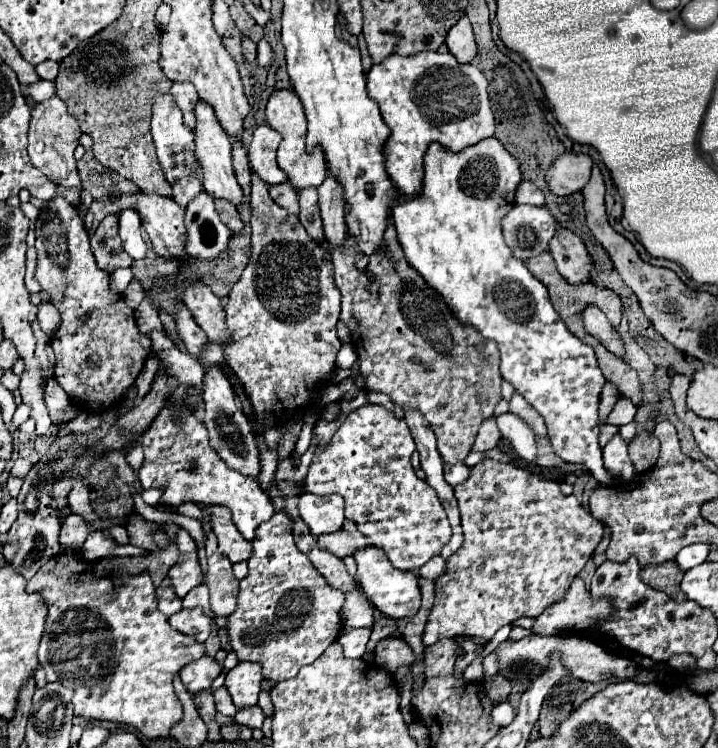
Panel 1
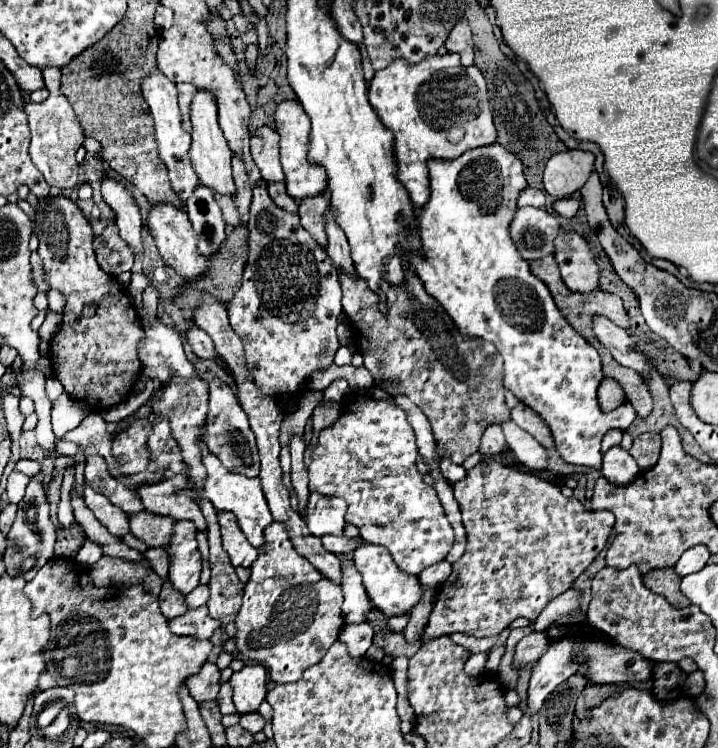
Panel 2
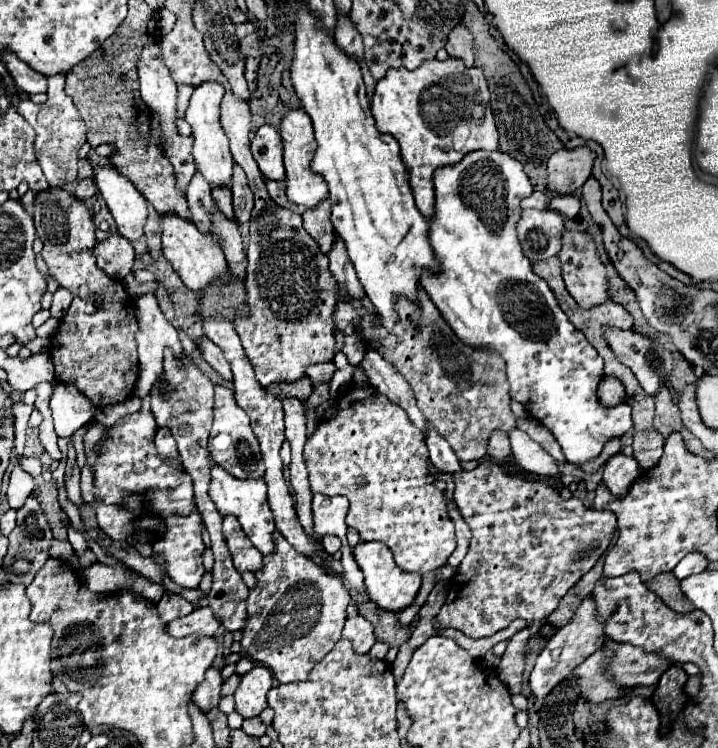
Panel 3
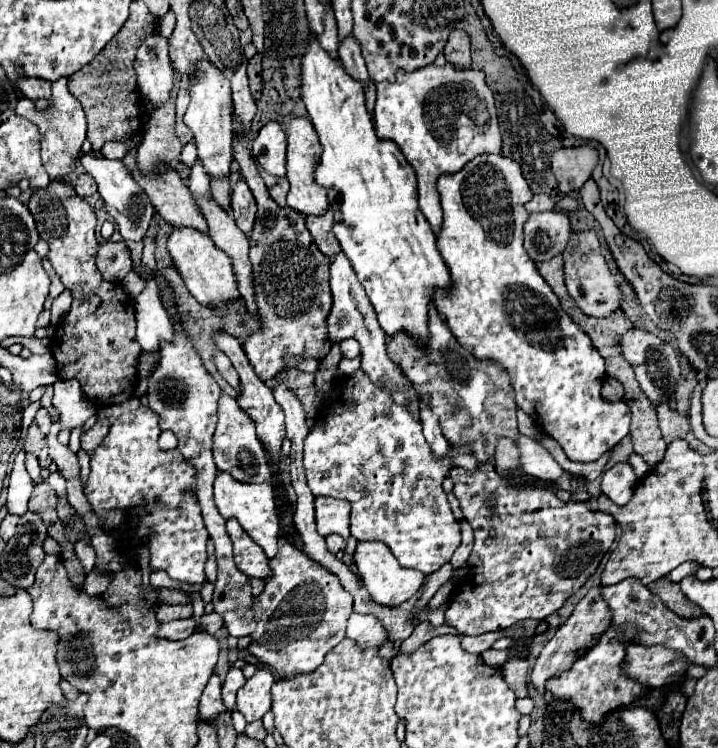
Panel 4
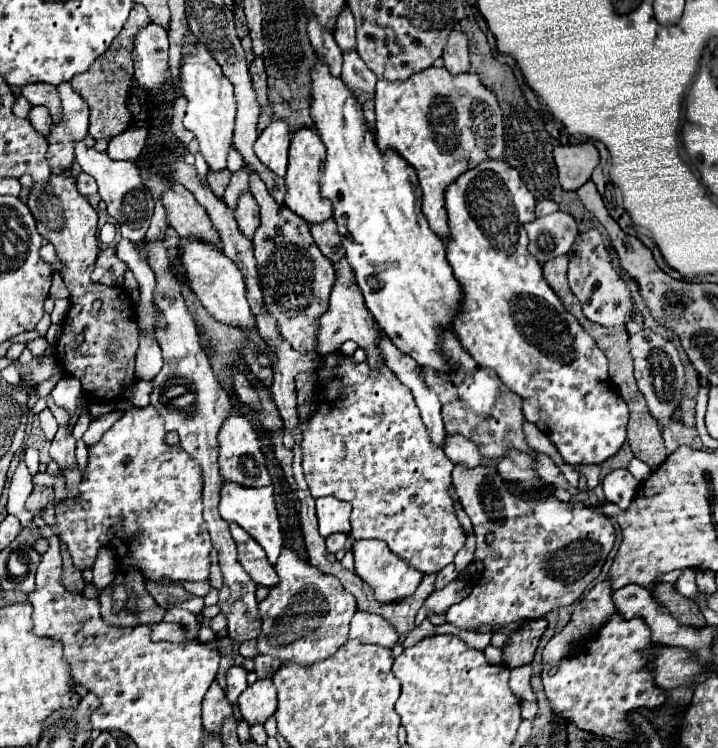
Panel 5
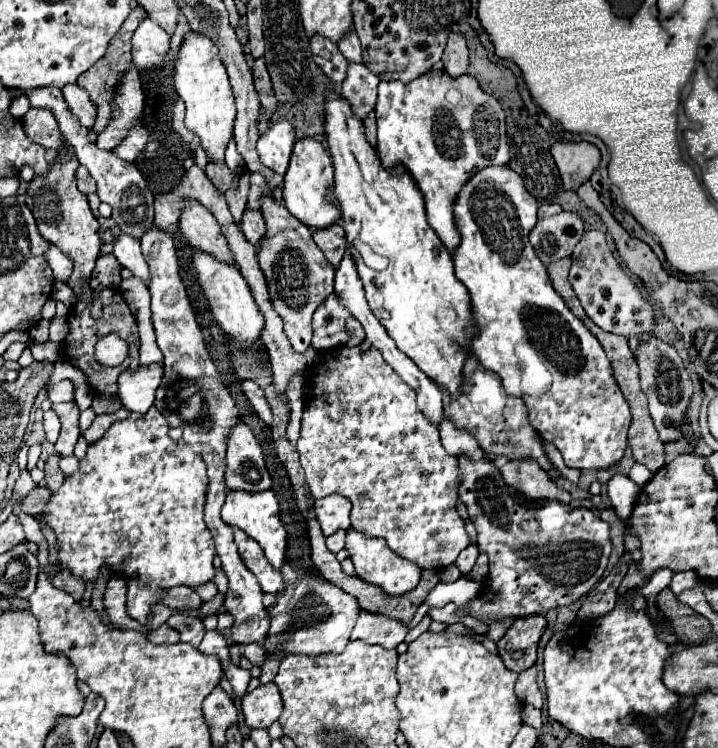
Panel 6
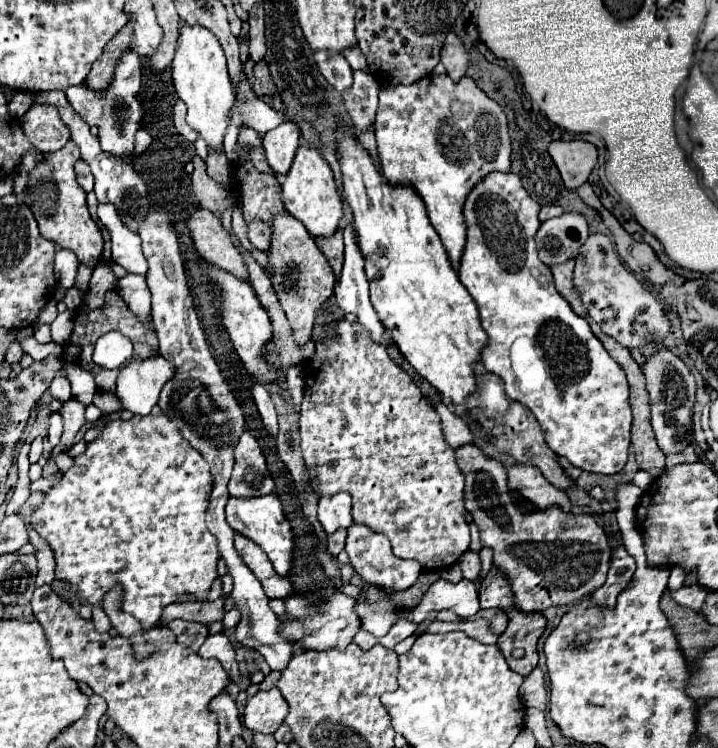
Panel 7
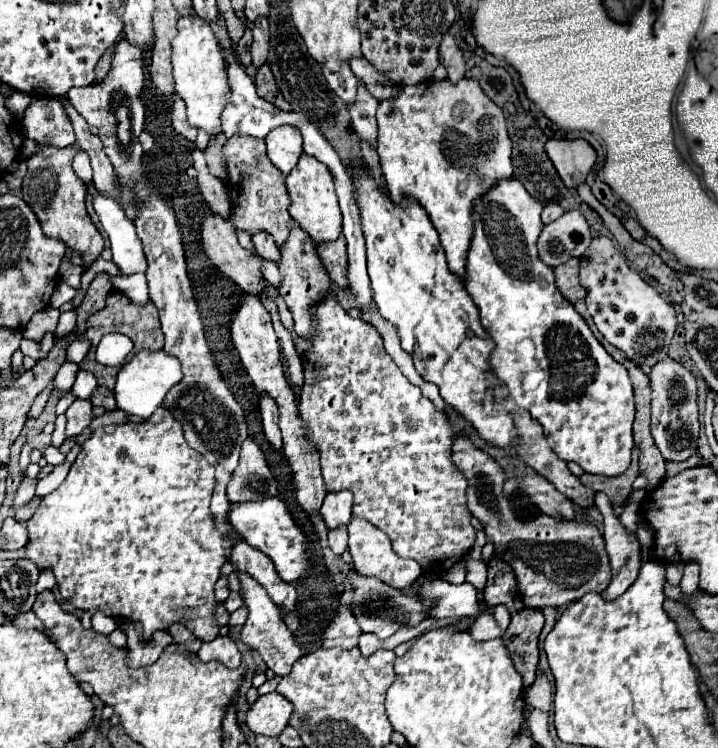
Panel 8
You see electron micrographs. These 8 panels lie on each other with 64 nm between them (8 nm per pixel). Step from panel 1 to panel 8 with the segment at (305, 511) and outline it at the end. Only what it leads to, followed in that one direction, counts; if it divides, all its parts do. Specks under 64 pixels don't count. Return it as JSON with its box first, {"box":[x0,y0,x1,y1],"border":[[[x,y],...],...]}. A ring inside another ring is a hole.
{"box":[320,490,352,530],"border":[[[348,490],[328,492],[320,514],[330,530],[334,530],[340,524],[348,524],[352,518],[352,494]]]}

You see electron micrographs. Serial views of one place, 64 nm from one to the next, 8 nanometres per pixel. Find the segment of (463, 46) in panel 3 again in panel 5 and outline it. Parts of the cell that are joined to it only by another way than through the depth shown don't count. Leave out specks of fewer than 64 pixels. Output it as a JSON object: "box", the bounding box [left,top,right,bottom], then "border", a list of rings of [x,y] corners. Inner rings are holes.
{"box":[442,32,470,74],"border":[[[452,32],[448,36],[442,58],[444,58],[444,68],[450,74],[468,72],[470,60],[468,60],[468,40],[466,40],[464,32]]]}

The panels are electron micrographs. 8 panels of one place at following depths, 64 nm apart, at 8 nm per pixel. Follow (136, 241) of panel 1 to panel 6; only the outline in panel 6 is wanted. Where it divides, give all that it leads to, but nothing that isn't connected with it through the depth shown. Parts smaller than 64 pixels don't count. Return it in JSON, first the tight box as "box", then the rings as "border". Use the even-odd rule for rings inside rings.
{"box":[26,88,154,238],"border":[[[38,88],[38,90],[28,90],[26,96],[30,98],[32,106],[44,106],[44,108],[50,108],[54,112],[54,116],[56,116],[56,120],[60,124],[60,130],[64,134],[66,144],[72,144],[76,148],[78,162],[82,166],[86,166],[90,170],[92,178],[96,180],[96,194],[98,194],[98,198],[112,206],[114,222],[120,226],[122,232],[126,232],[126,234],[130,234],[134,238],[140,238],[144,234],[146,226],[150,226],[150,222],[154,220],[154,206],[152,206],[154,204],[154,196],[148,190],[148,184],[142,178],[142,174],[136,168],[136,164],[118,158],[114,152],[100,150],[96,146],[96,142],[92,142],[88,138],[88,128],[80,126],[80,122],[70,114],[68,104],[66,104],[66,100],[62,96],[62,90],[58,90],[58,88]]]}

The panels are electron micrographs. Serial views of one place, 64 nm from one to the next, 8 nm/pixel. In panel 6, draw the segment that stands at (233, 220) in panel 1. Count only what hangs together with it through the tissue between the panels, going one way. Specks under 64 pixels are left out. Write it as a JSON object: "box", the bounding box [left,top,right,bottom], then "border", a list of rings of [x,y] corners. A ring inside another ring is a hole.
{"box":[204,162,234,192],"border":[[[208,162],[208,166],[204,168],[206,170],[206,176],[214,182],[214,186],[220,190],[220,192],[224,192],[224,190],[228,190],[230,188],[230,184],[232,184],[232,180],[234,180],[234,172],[226,166],[226,164],[216,164],[216,162]]]}

